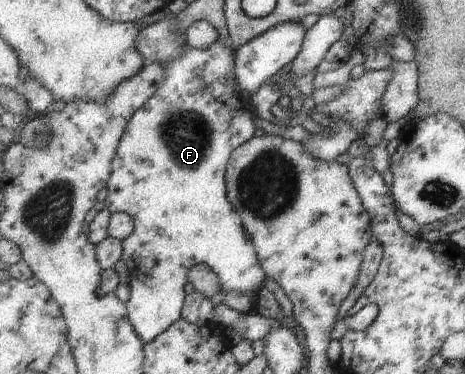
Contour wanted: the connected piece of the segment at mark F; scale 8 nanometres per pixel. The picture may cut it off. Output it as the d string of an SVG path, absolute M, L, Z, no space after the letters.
M220 40L207 50L201 50L187 44L185 54L180 59L175 59L170 63L164 64L163 66L166 68L166 81L159 87L158 93L153 98L150 98L130 118L126 133L123 134L118 148L118 154L114 160L114 169L111 173L109 185L107 185L107 196L103 202L105 208L109 209L112 213L128 212L134 218L133 234L122 242L124 246L122 260L131 278L129 282L131 293L126 305L134 329L145 345L152 343L158 336L167 332L175 322L181 319L181 310L183 310L186 304L187 296L185 294L185 286L187 286L187 281L189 281L189 271L195 265L209 265L220 276L222 288L225 292L238 290L254 297L257 296L259 289L263 287L263 282L265 282L268 275L260 262L254 242L246 233L242 216L235 210L234 204L229 198L226 185L226 170L231 155L235 149L238 149L242 144L250 141L255 136L255 128L258 126L253 107L249 104L249 100L245 100L235 90L235 84L237 83L235 72L236 52L237 50L225 46Z

